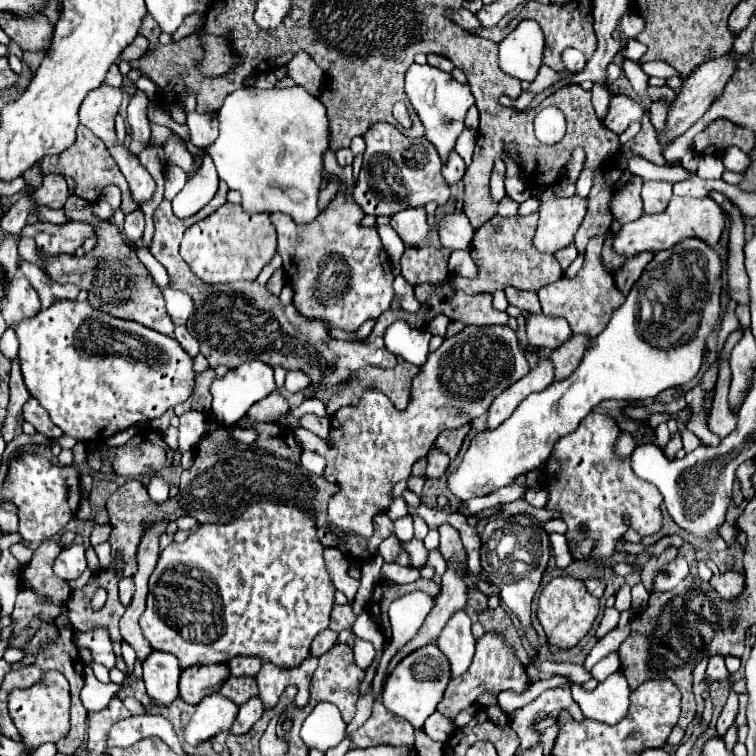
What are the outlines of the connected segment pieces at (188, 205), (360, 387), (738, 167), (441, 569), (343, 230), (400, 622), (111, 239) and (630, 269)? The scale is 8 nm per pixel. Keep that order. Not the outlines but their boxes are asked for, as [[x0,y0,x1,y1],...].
[[173,139,219,219],[327,361,419,415],[721,147,749,173],[426,549,447,576],[271,151,393,331],[371,591,433,699],[45,195,175,335],[615,251,655,295]]

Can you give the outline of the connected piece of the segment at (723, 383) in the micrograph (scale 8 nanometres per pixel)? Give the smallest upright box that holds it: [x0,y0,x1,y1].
[709,363,737,439]

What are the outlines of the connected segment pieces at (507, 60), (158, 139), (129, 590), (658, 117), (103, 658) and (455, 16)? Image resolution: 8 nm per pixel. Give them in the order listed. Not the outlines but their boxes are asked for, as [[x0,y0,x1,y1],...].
[[499,21,545,81],[149,123,177,147],[119,577,135,605],[651,101,667,137],[75,627,117,669],[449,9,481,31]]

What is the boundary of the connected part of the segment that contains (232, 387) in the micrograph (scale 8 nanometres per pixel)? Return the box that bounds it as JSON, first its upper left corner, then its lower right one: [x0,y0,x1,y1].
[211,361,275,425]

